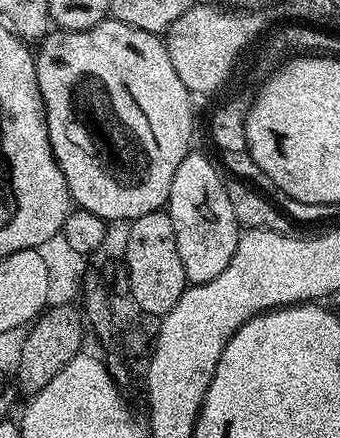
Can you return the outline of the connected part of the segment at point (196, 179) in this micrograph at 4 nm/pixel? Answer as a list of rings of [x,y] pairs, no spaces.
[[[191,152],[180,160],[180,168],[172,176],[168,213],[176,228],[176,248],[180,248],[187,279],[191,283],[216,280],[236,252],[240,227],[236,212],[232,212],[232,200],[228,200],[226,182],[208,155]]]

